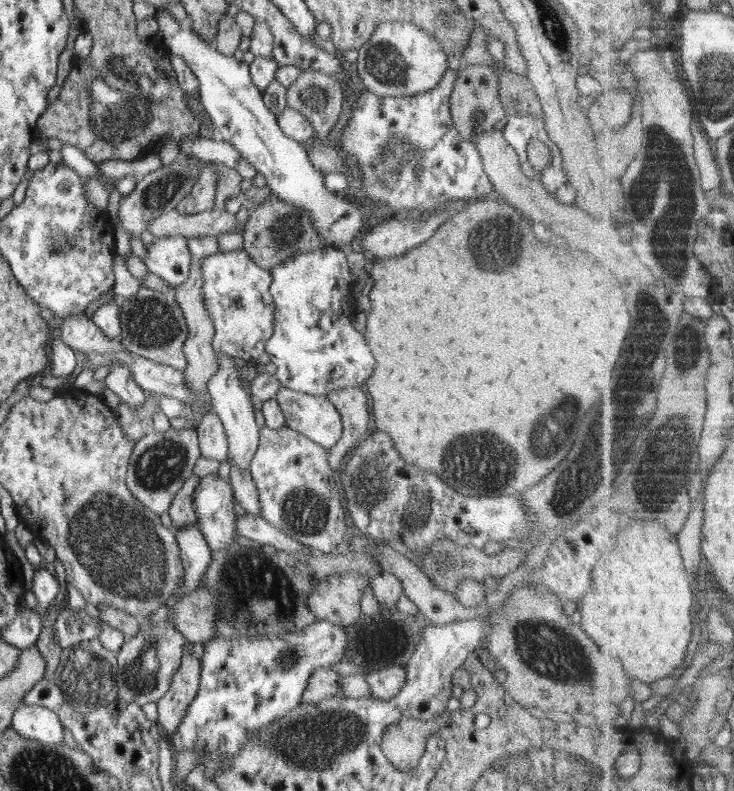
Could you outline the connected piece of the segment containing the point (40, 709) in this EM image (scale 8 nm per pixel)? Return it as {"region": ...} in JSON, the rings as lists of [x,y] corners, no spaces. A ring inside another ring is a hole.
{"region":[[[20,704],[12,715],[12,730],[45,745],[64,744],[64,726],[53,710],[40,705]]]}

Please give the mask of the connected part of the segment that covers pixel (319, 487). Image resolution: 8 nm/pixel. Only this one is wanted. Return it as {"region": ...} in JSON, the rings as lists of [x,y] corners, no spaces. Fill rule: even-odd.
{"region":[[[286,424],[277,430],[264,426],[259,430],[257,452],[251,461],[250,474],[258,490],[260,516],[271,526],[278,528],[286,538],[308,546],[314,553],[331,554],[353,531],[347,523],[349,512],[344,512],[336,486],[337,471],[328,465],[329,450],[304,437]]]}

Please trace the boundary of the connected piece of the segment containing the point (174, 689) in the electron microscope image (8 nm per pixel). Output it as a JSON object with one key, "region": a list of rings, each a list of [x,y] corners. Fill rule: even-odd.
{"region":[[[192,654],[182,656],[181,666],[174,674],[170,688],[157,701],[157,724],[167,737],[176,734],[180,720],[198,692],[201,662]]]}

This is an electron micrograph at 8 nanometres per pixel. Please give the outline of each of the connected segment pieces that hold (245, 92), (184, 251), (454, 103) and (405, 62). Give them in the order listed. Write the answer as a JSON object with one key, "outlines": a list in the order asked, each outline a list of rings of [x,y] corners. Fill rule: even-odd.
{"outlines":[[[[156,10],[157,40],[170,55],[180,56],[199,80],[199,92],[204,111],[216,128],[217,138],[237,148],[257,173],[264,175],[274,198],[294,204],[308,214],[326,247],[347,250],[363,234],[366,220],[364,209],[357,201],[332,193],[324,183],[324,174],[316,170],[305,145],[286,136],[262,100],[263,92],[252,82],[248,62],[239,55],[221,54],[198,37],[192,28],[183,26],[166,10]]],[[[156,237],[154,243],[145,247],[148,251],[144,264],[149,272],[160,276],[164,282],[175,288],[189,277],[189,267],[194,256],[188,251],[186,237]]],[[[464,65],[458,69],[458,76],[450,99],[450,110],[454,128],[464,140],[472,141],[474,134],[489,132],[496,122],[506,115],[498,95],[498,78],[488,65]]],[[[404,21],[379,24],[358,52],[359,77],[368,91],[380,97],[424,94],[442,80],[449,63],[432,31]]]]}

